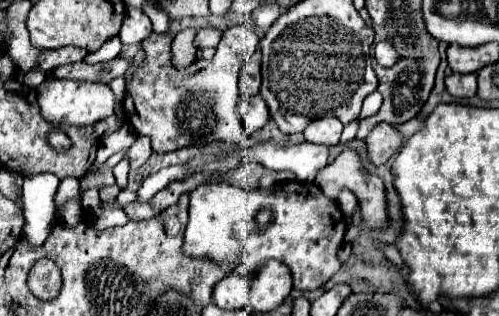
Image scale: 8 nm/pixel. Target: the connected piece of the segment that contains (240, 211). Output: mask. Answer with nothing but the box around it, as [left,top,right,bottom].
[182,182,348,292]

